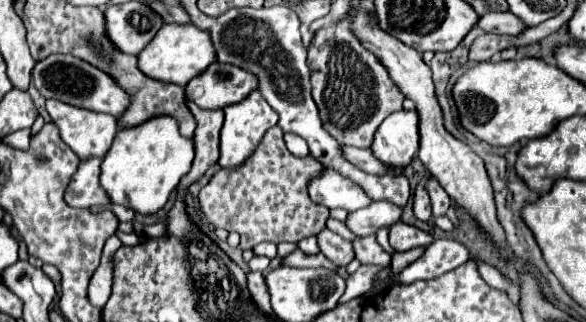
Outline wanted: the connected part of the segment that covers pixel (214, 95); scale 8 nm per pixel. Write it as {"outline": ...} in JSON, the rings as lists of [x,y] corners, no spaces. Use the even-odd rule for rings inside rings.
{"outline":[[[214,62],[186,84],[186,96],[200,108],[224,108],[258,90],[258,78],[242,68]]]}

